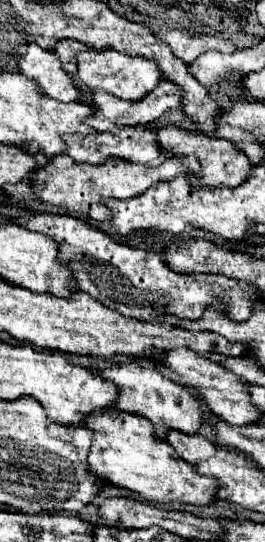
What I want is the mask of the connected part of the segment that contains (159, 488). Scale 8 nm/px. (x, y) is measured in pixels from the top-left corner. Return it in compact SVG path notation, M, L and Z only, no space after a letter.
M110 410L86 416L84 424L94 430L88 466L96 476L108 480L114 486L138 492L146 502L154 502L162 508L168 508L170 504L208 506L216 500L222 484L212 476L198 474L174 452L168 442L156 438L154 426L144 416Z

